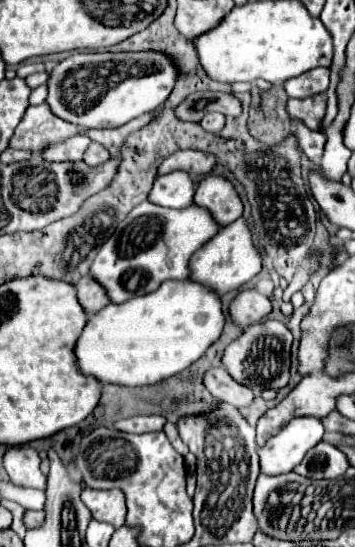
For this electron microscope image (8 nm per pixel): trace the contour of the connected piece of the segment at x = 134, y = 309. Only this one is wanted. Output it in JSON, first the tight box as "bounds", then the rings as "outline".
{"bounds":[76,279,226,387],"outline":[[[168,279],[148,295],[138,295],[136,299],[128,299],[120,305],[110,303],[108,307],[104,307],[102,311],[98,311],[88,319],[76,343],[78,369],[84,375],[94,375],[100,383],[116,383],[128,387],[154,385],[162,379],[168,379],[184,371],[194,361],[198,361],[212,343],[218,341],[226,323],[222,301],[210,289],[212,287],[200,285],[200,281],[192,281],[192,279],[184,279],[184,281]]]}

